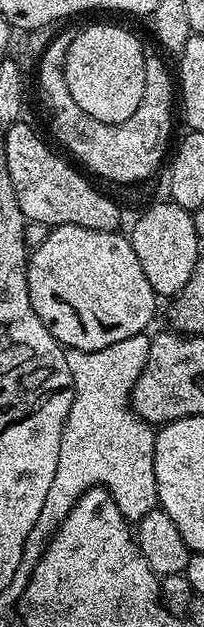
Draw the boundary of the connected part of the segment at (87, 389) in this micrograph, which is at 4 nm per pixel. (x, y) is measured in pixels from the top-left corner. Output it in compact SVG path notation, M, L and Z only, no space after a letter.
M146 332L133 335L129 339L121 339L121 343L113 343L104 349L90 353L80 349L67 349L69 371L73 375L73 392L75 398L69 407L67 422L61 435L61 455L57 463L57 475L53 475L53 487L49 487L49 495L45 495L45 504L41 507L41 515L29 531L29 539L25 539L25 547L21 555L21 563L17 567L17 578L27 582L32 571L43 558L43 551L48 541L58 529L59 524L69 515L71 508L86 489L98 487L108 489L121 507L121 515L128 522L138 523L150 509L156 508L157 479L155 478L155 435L156 430L147 421L143 421L131 408L131 392L149 359L151 337Z

